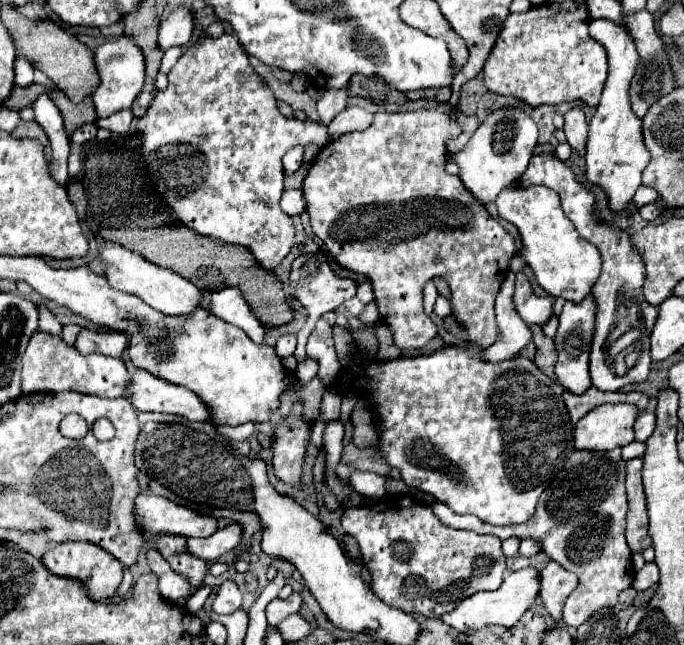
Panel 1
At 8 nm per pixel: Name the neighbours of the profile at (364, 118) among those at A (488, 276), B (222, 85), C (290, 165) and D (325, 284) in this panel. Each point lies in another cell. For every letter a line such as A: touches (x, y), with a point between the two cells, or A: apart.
A: touches (354, 130)
B: touches (327, 133)
C: apart
D: apart

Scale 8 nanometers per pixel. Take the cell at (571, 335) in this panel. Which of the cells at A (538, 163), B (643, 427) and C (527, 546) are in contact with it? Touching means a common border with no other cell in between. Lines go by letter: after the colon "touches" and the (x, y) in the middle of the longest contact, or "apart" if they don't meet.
A: touches (591, 339)
B: apart
C: apart

